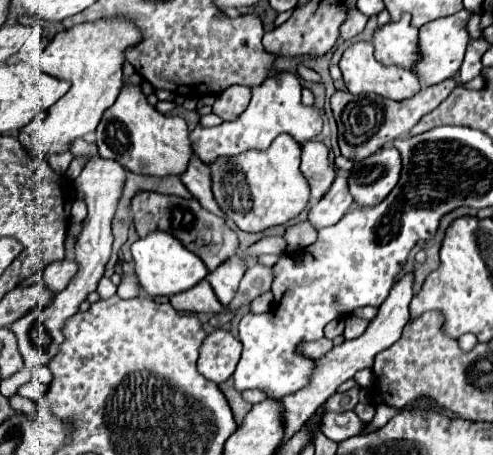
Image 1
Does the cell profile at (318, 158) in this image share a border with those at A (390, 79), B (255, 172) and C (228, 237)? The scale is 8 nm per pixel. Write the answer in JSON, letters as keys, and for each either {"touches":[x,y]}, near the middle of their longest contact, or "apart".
{"A":"apart","B":{"touches":[300,167]},"C":"apart"}

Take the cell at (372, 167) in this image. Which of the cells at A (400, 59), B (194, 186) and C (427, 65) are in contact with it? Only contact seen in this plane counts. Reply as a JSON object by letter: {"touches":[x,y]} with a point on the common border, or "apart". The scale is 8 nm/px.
{"A":"apart","B":"apart","C":"apart"}

